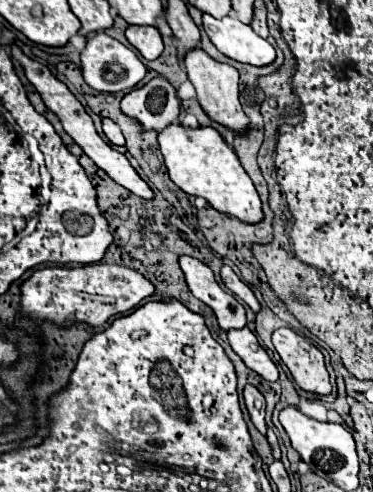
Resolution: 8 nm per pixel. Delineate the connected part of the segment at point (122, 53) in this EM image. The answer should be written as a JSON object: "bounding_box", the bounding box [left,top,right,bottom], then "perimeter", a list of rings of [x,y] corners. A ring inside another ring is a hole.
{"bounding_box":[79,31,147,93],"perimeter":[[[105,31],[93,33],[87,37],[87,45],[79,55],[81,59],[81,73],[83,79],[89,87],[97,89],[97,91],[107,91],[107,93],[117,93],[117,91],[125,91],[125,89],[133,89],[147,73],[147,67],[143,65],[143,61],[123,43],[119,43],[117,39],[109,37]]]}

